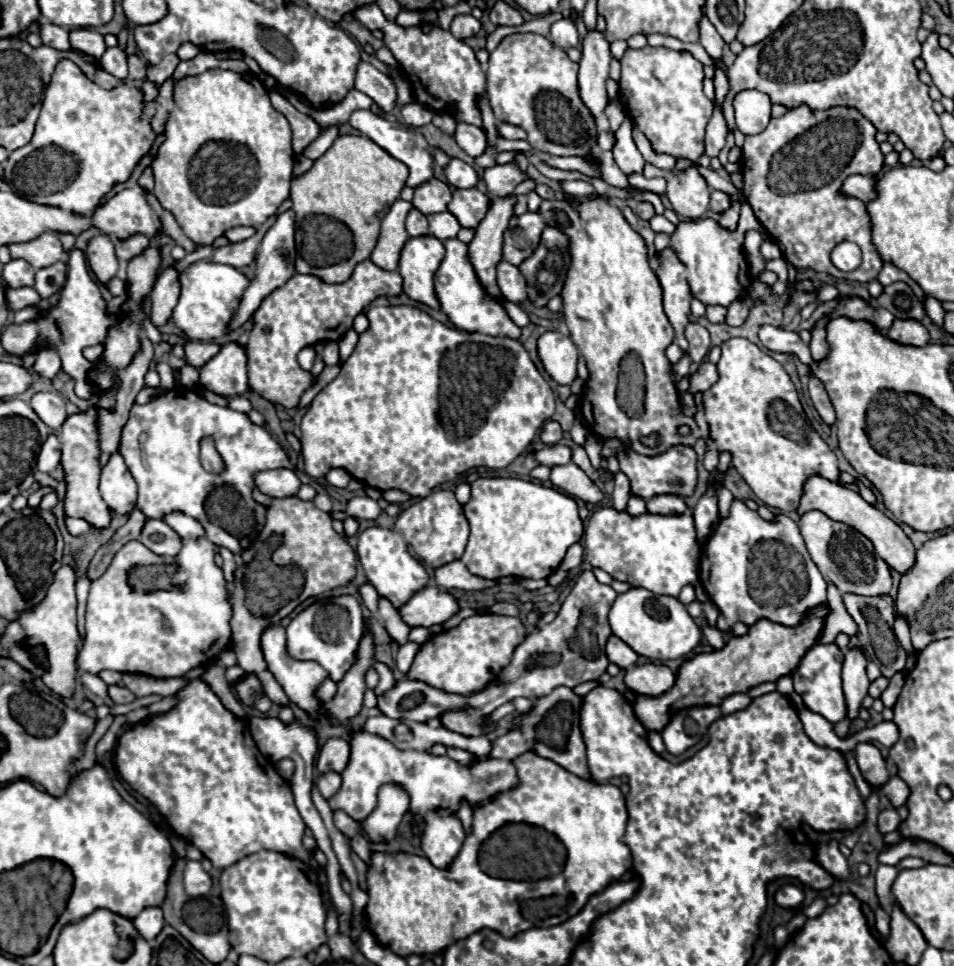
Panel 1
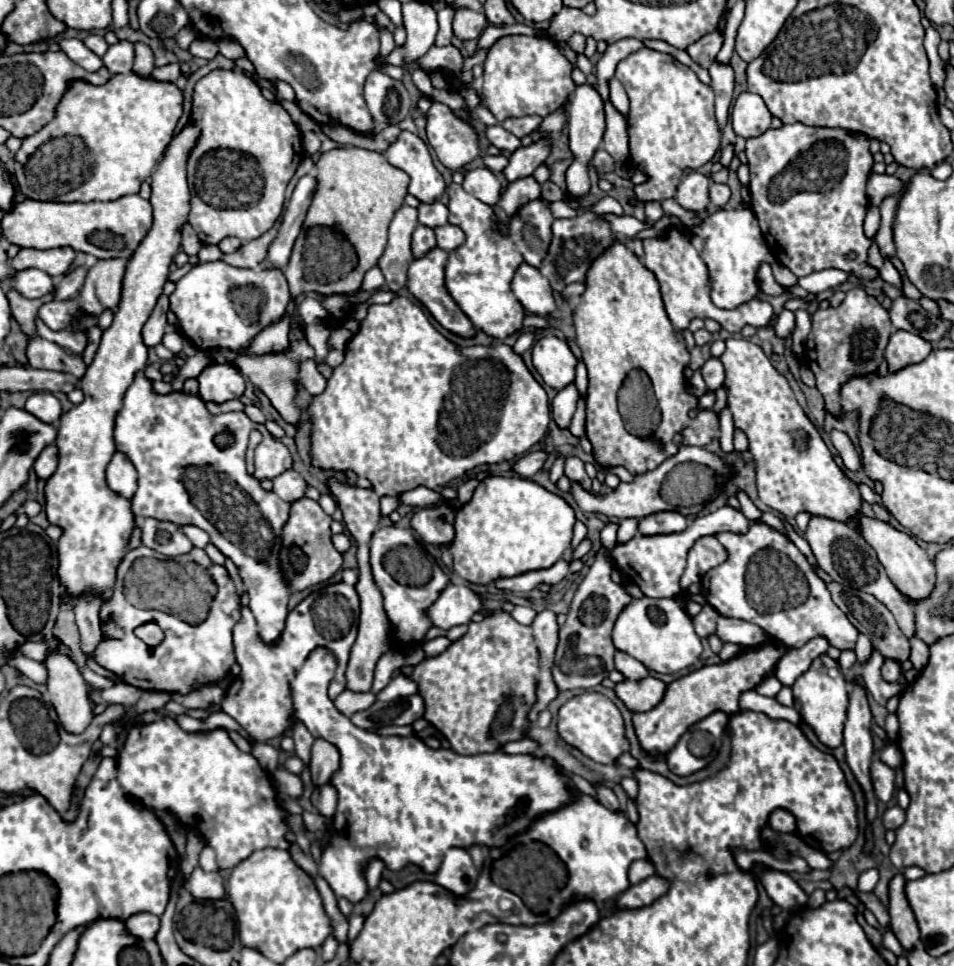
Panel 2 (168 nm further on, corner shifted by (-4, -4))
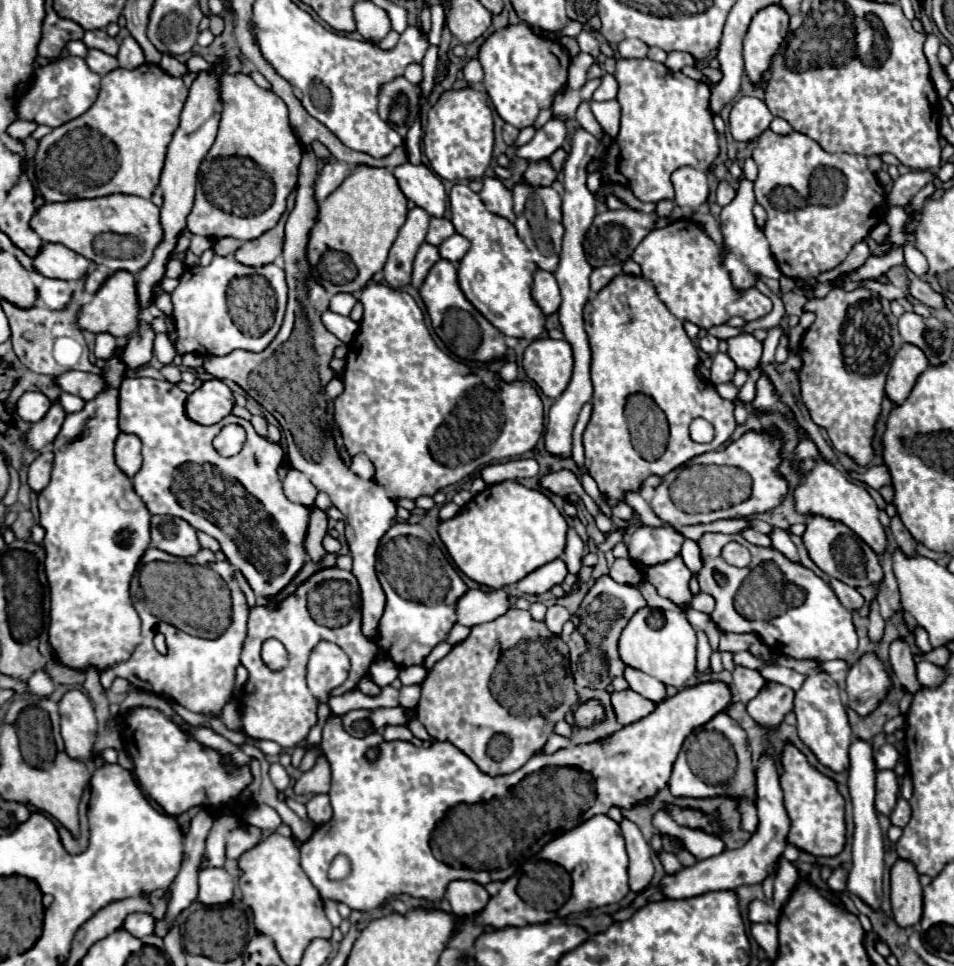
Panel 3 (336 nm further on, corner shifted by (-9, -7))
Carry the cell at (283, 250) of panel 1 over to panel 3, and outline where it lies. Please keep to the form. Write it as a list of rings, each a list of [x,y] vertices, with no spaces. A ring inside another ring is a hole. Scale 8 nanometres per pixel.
[[[327,163],[323,167],[323,171],[317,175],[317,181],[315,181],[315,199],[317,201],[323,201],[331,191],[335,191],[345,177],[351,175],[351,167],[345,165],[345,163]]]

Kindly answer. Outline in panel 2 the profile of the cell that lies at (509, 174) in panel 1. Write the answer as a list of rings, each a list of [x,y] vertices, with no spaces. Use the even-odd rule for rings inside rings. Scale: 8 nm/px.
[[[548,140],[534,142],[528,148],[518,148],[516,152],[510,154],[510,162],[504,168],[504,172],[502,172],[504,178],[508,182],[514,182],[514,180],[532,176],[534,170],[546,160],[548,152],[550,152],[550,142]]]

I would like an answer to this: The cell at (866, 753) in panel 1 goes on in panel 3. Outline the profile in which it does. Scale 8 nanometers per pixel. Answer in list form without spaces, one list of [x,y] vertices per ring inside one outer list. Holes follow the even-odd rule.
[[[877,771],[875,775],[875,809],[881,815],[889,815],[899,797],[899,783],[893,771]]]

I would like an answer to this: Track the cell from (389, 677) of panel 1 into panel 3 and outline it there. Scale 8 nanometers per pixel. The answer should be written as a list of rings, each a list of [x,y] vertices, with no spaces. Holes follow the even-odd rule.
[[[419,685],[401,687],[399,693],[401,693],[401,697],[399,697],[401,707],[405,707],[405,709],[415,709],[415,707],[417,707],[417,703],[419,703],[419,693],[421,693],[421,687],[419,687]]]

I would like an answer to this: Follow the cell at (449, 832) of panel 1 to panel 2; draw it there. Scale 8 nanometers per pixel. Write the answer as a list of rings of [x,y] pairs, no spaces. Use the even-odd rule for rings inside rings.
[[[448,848],[438,872],[434,874],[434,880],[456,896],[464,896],[466,892],[470,892],[476,878],[478,870],[474,868],[474,862],[466,848]]]

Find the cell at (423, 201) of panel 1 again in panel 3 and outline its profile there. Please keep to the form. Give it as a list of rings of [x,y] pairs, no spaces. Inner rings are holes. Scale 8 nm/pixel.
[[[431,219],[429,223],[429,231],[427,231],[427,243],[439,247],[447,237],[451,237],[455,233],[455,227],[449,219]]]

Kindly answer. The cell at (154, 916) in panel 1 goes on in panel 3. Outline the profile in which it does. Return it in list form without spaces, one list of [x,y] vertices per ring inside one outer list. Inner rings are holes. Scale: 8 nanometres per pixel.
[[[131,913],[123,921],[123,929],[135,937],[145,937],[145,935],[153,933],[153,923],[155,923],[155,919],[151,919],[151,915],[147,915],[147,913]]]

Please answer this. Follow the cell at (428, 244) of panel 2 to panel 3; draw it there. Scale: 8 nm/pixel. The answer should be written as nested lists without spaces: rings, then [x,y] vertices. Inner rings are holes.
[[[423,243],[423,247],[419,247],[415,263],[413,263],[413,277],[411,277],[411,285],[415,289],[419,289],[429,273],[429,269],[439,261],[439,251],[435,247],[431,247],[429,243]]]

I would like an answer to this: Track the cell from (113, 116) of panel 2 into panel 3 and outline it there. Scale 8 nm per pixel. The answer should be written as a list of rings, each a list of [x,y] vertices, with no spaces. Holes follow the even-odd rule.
[[[153,63],[107,73],[101,77],[101,91],[91,109],[39,141],[35,175],[41,195],[47,201],[93,199],[111,193],[149,199],[159,183],[165,151],[179,127],[185,99],[183,79],[171,77]]]

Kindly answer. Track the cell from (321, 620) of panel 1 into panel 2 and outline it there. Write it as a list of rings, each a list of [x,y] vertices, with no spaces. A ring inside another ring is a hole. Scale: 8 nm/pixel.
[[[346,582],[326,586],[324,590],[312,592],[304,602],[300,602],[286,620],[286,630],[280,636],[276,646],[262,642],[256,628],[256,620],[248,608],[242,608],[242,616],[234,626],[234,650],[236,662],[242,666],[242,672],[228,686],[222,700],[222,710],[230,714],[254,740],[266,742],[274,736],[284,734],[290,728],[290,712],[293,702],[290,700],[290,680],[294,672],[301,668],[308,654],[316,648],[326,648],[338,660],[334,682],[330,684],[330,698],[336,698],[346,688],[344,670],[348,664],[350,648],[358,634],[358,616],[360,616],[360,598],[354,586]],[[260,662],[260,664],[258,664]],[[258,672],[264,680],[258,680]]]

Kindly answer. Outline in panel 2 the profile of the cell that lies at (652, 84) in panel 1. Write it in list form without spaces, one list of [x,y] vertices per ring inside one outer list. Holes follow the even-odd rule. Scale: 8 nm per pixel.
[[[640,48],[638,52],[622,60],[616,68],[616,78],[624,84],[626,94],[630,98],[628,132],[630,132],[632,166],[646,172],[650,178],[646,184],[636,186],[634,192],[642,202],[674,198],[676,186],[682,180],[684,170],[686,168],[694,170],[694,168],[704,166],[720,150],[720,132],[718,132],[718,124],[714,118],[714,92],[710,86],[698,80],[692,68],[680,64],[670,54],[662,54],[652,48]]]

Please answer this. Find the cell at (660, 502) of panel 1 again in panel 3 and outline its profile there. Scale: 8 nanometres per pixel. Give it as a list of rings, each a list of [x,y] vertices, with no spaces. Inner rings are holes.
[[[643,525],[631,535],[627,543],[627,551],[635,563],[651,567],[651,565],[665,563],[677,557],[683,541],[685,539],[673,527],[645,527]]]

